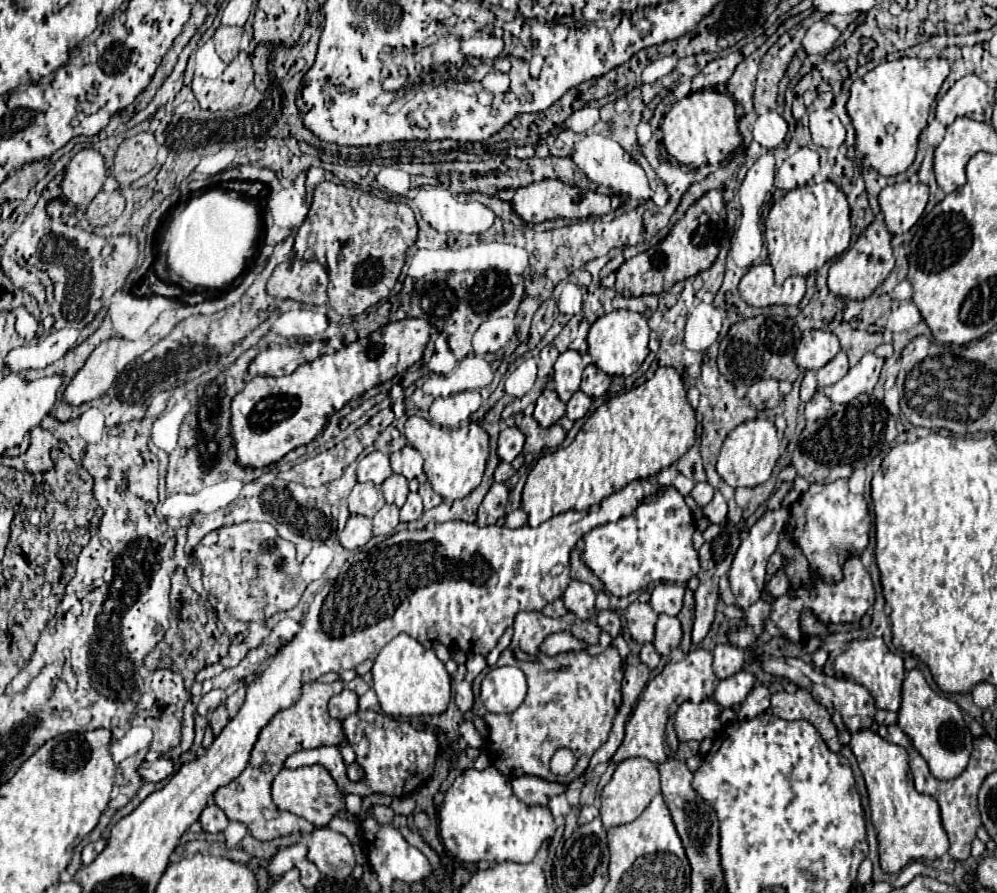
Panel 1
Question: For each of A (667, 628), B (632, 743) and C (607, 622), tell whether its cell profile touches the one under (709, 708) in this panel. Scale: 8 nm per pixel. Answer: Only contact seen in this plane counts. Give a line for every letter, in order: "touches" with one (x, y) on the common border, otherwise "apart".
A: apart
B: touches (692, 702)
C: apart

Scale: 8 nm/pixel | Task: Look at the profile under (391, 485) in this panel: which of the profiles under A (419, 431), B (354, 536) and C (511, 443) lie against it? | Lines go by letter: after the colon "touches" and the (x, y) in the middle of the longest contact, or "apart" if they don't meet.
A: apart
B: apart
C: apart

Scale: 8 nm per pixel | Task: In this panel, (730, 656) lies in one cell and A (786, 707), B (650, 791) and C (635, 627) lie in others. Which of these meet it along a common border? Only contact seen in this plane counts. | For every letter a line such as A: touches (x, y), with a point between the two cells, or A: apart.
A: apart
B: apart
C: apart

